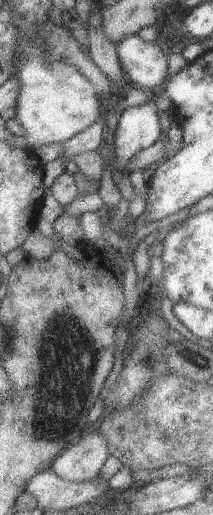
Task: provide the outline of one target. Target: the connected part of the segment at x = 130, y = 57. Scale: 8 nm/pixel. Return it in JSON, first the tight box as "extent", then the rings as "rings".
{"extent":[115,34,168,94],"rings":[[[136,34],[124,36],[115,44],[116,55],[127,81],[155,94],[168,77],[167,58],[152,42],[142,42]]]}

